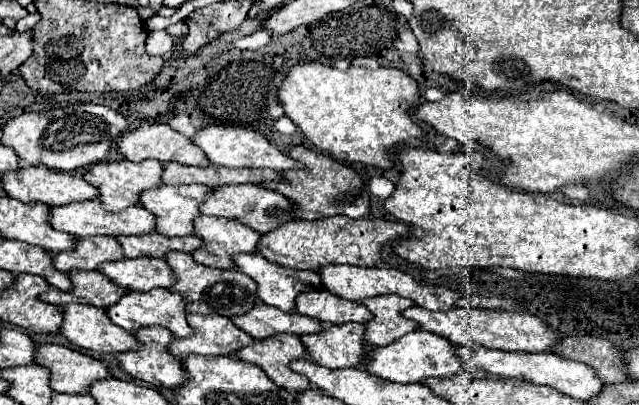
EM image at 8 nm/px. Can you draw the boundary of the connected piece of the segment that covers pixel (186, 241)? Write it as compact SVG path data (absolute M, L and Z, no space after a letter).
M157 233L145 235L129 235L129 237L115 237L123 249L125 257L165 257L167 251L185 251L191 253L201 245L201 239L189 237L163 237Z

